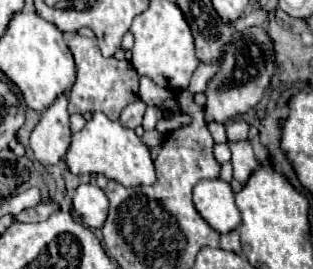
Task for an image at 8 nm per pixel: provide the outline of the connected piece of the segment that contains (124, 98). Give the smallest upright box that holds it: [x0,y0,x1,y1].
[69,35,139,119]

